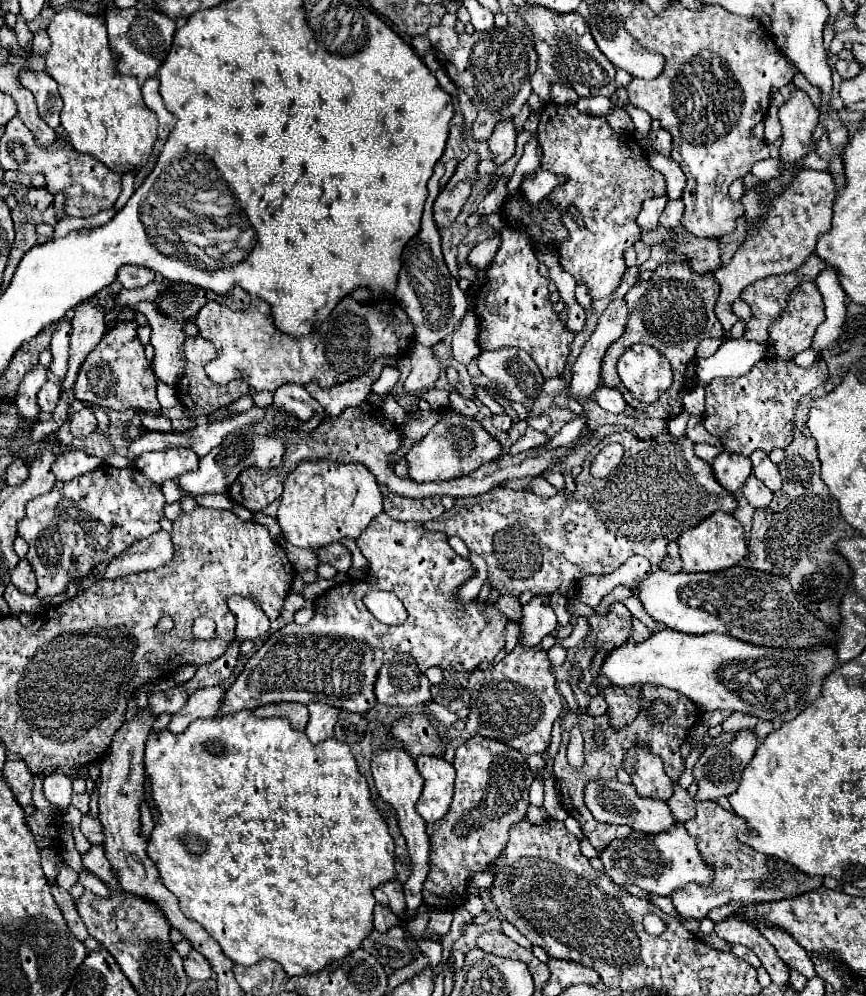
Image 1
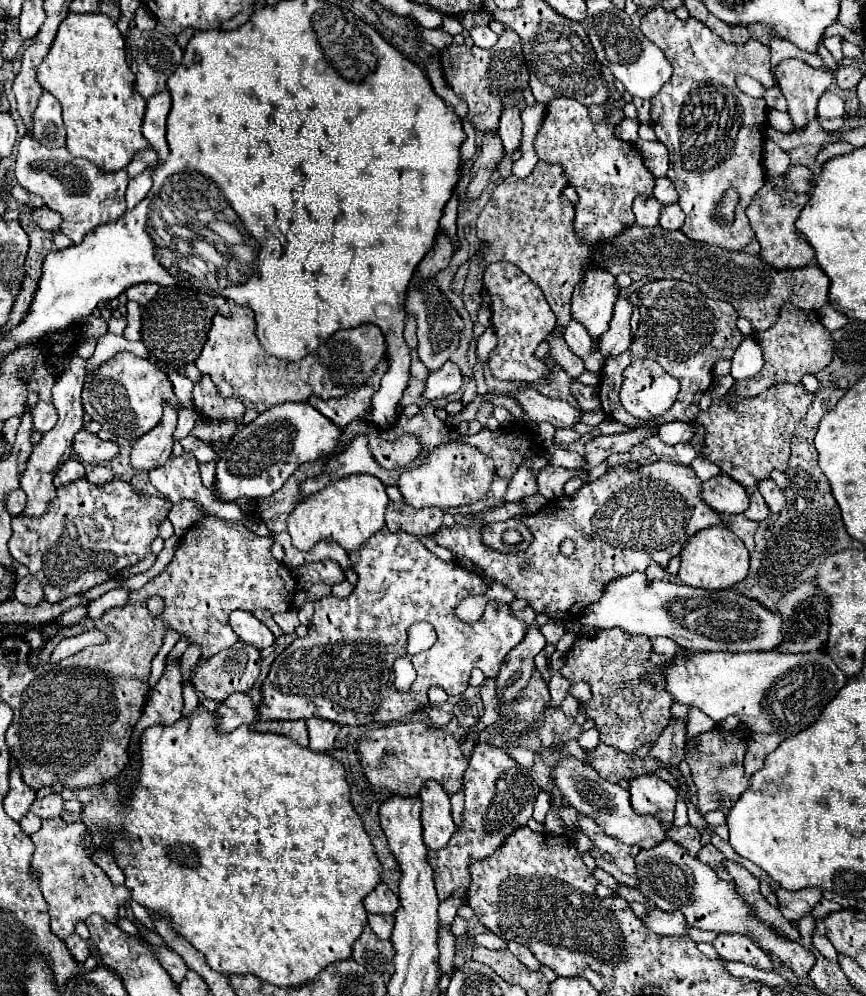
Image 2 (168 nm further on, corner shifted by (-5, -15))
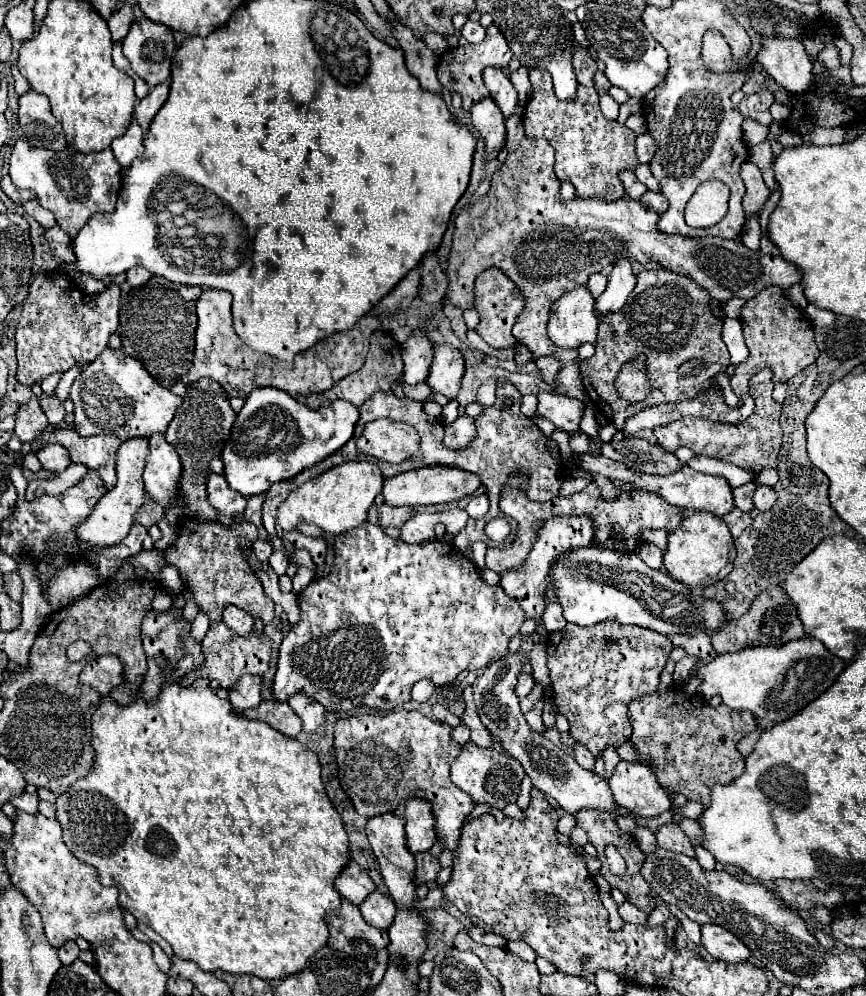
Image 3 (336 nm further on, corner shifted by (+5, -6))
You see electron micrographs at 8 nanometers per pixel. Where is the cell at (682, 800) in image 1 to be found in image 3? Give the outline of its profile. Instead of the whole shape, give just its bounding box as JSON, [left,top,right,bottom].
[656,823,696,857]

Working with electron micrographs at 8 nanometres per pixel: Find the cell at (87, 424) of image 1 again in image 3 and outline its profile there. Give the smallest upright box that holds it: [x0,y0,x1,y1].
[54,429,120,489]

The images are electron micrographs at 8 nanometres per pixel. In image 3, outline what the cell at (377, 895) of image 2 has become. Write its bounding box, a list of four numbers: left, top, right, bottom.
[334,861,376,905]

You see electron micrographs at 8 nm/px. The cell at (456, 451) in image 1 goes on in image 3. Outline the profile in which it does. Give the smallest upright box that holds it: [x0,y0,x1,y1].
[384,467,480,507]

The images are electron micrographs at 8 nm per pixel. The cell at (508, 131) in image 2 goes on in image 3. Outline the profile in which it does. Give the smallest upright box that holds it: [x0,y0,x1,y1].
[484,67,518,117]

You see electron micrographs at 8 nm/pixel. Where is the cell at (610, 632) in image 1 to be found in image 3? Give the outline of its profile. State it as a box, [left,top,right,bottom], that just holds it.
[548,621,672,757]

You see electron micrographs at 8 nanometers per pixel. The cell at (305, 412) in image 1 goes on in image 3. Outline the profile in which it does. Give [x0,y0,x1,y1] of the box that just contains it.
[222,387,358,497]

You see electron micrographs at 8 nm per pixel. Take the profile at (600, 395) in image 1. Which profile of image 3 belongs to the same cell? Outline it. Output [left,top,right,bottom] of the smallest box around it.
[536,357,562,385]

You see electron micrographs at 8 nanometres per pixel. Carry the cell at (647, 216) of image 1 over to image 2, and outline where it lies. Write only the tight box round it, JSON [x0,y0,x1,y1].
[634,198,662,228]

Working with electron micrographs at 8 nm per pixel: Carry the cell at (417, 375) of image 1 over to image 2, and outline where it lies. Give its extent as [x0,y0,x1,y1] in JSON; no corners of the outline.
[422,362,462,402]

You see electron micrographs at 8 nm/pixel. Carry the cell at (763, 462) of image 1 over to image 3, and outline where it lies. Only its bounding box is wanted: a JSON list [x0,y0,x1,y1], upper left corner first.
[754,485,776,511]

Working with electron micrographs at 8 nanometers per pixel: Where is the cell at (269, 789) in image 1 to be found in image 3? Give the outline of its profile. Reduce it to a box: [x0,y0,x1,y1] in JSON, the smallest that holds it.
[56,655,350,979]

